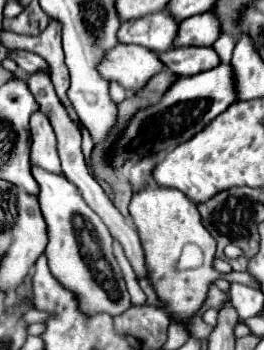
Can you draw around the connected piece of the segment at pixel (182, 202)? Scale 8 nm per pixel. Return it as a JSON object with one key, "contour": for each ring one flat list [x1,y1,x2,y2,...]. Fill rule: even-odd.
{"contour":[[145,188,143,192,137,192,131,198,129,212,131,212,133,224,139,232,139,238,141,238,143,250,145,250,145,262,149,268,149,280,153,282,157,296,165,302,165,308,173,318,181,318,185,322,189,316,193,316,201,308,201,304,207,296,209,284,221,276,211,266,217,242,213,242,213,236,209,234,209,230,205,230,201,216,197,214,197,206,179,190],[187,242,199,244,205,254,205,260,199,268,177,270,177,260,179,260,181,248]]}

